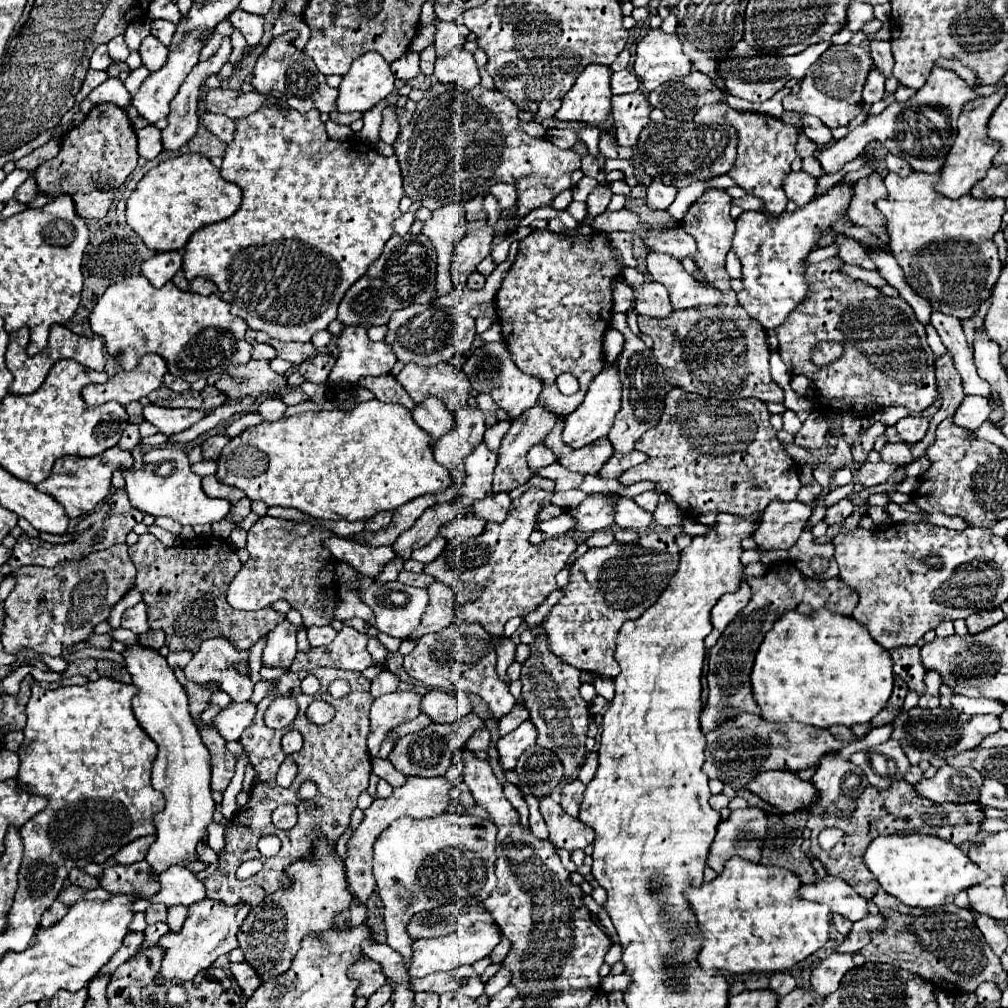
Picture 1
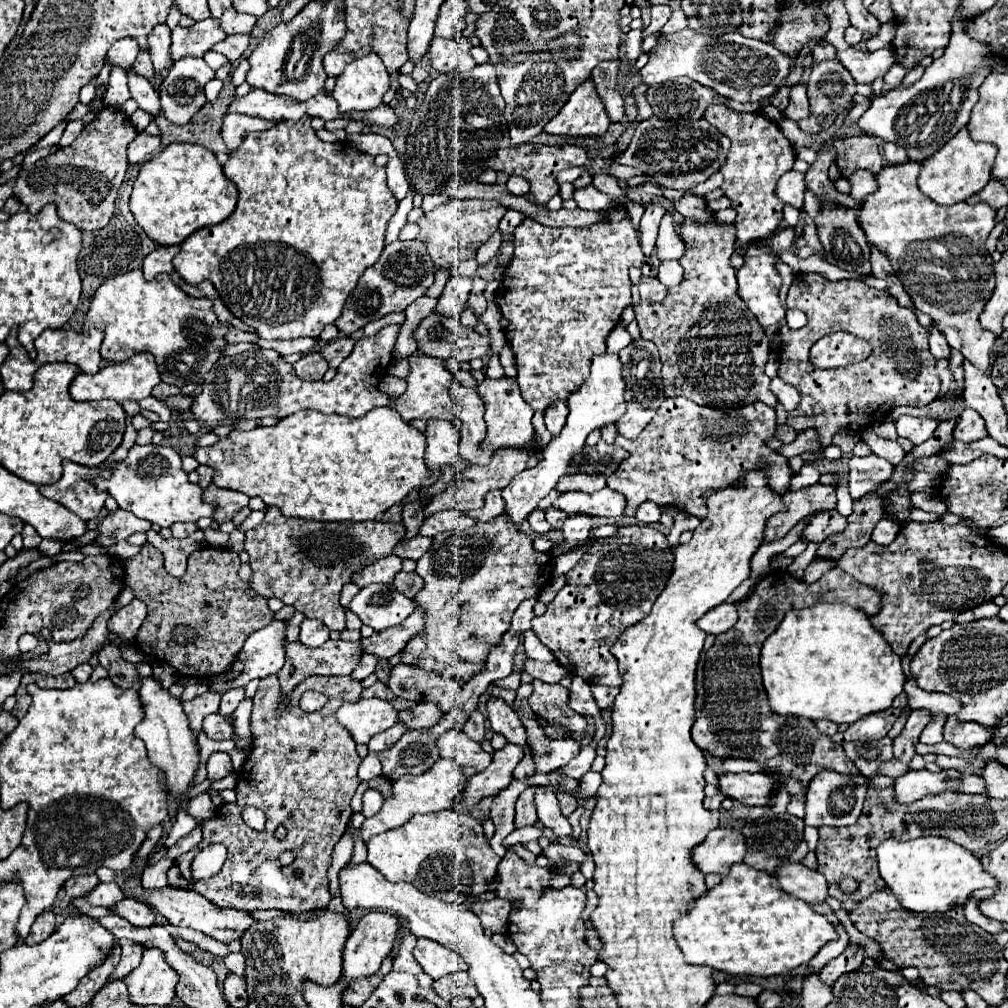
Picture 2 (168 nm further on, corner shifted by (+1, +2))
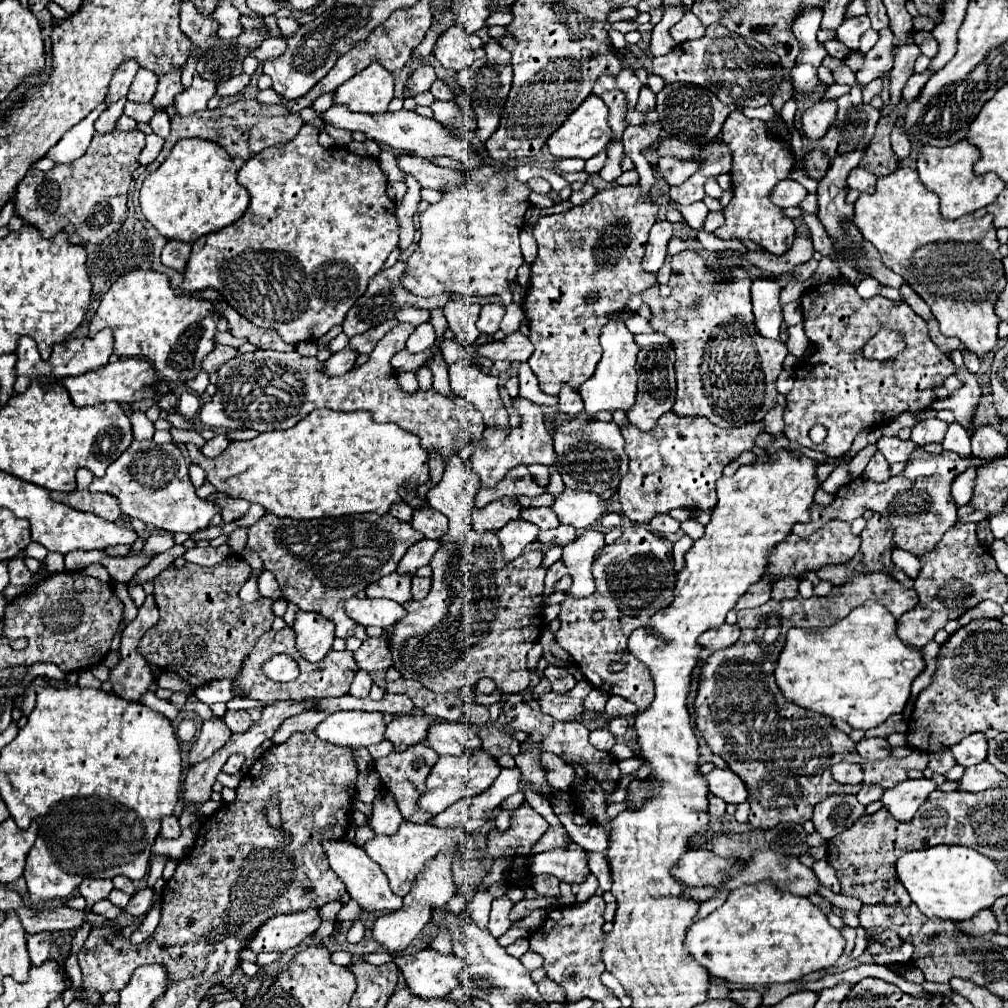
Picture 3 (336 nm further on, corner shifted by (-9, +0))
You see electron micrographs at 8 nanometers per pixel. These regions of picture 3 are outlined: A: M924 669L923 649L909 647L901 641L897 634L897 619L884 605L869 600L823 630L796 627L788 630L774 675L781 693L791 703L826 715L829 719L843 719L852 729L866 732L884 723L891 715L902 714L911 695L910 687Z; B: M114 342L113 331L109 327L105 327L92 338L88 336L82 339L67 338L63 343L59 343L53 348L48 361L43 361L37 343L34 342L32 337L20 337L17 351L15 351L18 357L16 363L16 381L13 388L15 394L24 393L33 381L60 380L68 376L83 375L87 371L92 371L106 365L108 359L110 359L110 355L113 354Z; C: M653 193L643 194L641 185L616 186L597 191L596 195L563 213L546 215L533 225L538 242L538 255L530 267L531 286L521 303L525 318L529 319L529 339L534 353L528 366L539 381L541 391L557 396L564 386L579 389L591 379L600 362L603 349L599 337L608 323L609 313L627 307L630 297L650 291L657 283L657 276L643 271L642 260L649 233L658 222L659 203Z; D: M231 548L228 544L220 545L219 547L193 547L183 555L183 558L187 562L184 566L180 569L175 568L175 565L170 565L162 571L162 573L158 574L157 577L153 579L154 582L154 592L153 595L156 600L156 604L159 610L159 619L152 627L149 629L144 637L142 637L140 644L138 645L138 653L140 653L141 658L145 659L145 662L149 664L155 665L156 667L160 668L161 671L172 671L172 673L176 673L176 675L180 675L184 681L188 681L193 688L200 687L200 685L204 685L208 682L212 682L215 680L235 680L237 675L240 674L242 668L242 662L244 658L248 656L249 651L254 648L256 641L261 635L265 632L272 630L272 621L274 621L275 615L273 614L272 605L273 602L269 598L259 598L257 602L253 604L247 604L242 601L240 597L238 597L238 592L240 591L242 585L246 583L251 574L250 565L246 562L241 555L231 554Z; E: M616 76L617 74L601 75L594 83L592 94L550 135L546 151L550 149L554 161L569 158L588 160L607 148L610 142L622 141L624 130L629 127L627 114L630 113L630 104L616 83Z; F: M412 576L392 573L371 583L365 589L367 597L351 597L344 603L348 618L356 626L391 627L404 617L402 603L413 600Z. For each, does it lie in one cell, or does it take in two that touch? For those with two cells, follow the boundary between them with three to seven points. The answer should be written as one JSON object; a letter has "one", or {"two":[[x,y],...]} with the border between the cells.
{"A":"one","B":"one","C":"one","D":{"two":[[231,554],[210,566],[201,566],[193,562],[187,562]]},"E":{"two":[[592,94],[595,94],[608,110],[607,122],[611,141]]},"F":{"two":[[367,596],[384,597],[401,604]]}}

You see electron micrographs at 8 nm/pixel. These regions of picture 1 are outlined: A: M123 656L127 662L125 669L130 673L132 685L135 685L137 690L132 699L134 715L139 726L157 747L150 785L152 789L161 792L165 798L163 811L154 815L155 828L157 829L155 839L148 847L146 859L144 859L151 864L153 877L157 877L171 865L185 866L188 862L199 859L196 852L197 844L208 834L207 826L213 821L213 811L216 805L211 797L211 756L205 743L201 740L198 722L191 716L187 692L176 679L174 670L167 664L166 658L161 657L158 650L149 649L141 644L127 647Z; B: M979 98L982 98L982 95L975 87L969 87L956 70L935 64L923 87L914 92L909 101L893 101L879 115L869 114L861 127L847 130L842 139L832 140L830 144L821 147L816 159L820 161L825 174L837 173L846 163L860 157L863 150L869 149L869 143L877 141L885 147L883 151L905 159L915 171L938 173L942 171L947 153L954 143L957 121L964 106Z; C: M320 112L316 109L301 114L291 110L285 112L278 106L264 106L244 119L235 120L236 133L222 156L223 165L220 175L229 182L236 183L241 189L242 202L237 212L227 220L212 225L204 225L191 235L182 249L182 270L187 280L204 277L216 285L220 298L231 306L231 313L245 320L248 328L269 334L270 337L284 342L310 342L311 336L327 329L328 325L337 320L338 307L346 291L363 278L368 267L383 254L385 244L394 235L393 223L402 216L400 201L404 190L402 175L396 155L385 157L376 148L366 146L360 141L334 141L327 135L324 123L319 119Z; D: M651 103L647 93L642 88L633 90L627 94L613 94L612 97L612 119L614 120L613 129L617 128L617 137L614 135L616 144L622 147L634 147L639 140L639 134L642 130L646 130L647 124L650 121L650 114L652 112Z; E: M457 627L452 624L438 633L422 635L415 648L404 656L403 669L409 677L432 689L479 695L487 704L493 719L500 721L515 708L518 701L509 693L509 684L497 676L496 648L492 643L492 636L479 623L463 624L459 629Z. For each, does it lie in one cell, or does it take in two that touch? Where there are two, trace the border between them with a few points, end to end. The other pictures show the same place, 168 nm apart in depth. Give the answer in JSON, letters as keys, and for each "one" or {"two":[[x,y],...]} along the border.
{"A":"one","B":"one","C":"one","D":"one","E":"one"}

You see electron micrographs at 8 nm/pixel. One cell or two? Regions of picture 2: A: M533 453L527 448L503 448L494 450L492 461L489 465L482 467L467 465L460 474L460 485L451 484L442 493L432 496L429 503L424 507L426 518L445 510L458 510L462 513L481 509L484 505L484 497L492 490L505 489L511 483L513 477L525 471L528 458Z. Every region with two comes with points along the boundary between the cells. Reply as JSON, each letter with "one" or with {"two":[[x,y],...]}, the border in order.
{"A":"one"}

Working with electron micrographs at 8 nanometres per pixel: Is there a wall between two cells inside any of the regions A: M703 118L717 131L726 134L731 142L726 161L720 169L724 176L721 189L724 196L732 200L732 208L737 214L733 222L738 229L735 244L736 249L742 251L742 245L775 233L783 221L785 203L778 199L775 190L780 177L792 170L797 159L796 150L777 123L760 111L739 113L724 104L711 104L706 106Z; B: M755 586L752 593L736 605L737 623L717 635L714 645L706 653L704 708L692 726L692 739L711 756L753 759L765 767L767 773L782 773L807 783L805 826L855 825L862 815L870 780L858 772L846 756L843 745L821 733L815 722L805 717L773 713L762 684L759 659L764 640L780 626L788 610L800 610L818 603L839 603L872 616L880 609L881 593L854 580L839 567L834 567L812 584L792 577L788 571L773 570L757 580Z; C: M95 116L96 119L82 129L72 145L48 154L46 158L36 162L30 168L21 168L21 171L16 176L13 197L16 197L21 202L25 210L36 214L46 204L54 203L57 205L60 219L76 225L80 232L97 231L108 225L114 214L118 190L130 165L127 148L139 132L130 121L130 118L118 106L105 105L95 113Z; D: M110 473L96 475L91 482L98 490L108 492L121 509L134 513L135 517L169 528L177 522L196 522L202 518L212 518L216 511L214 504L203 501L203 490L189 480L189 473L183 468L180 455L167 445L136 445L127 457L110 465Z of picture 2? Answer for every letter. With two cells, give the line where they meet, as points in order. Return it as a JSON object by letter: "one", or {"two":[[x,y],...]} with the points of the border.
{"A":"one","B":{"two":[[858,772],[847,774],[836,770],[822,769],[808,784]]},"C":"one","D":"one"}

